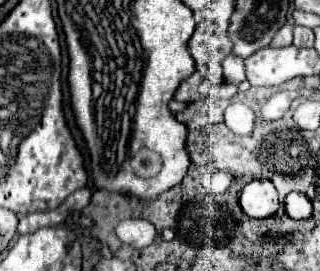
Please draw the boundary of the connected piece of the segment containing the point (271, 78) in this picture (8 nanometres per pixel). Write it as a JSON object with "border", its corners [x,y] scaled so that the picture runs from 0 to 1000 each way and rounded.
{"border":[[[822,177],[766,221],[791,317],[872,317],[922,288],[922,177]]]}

